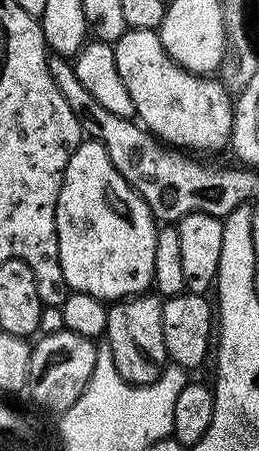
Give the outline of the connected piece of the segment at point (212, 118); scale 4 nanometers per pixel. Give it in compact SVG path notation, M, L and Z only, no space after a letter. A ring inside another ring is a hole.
M127 29L124 35L119 38L119 40L114 41L114 53L116 54L116 70L120 70L120 79L124 81L124 87L128 90L128 95L132 98L132 106L134 107L134 116L140 121L143 128L147 132L153 134L158 138L158 140L165 142L167 145L175 146L181 148L184 146L186 150L192 150L188 148L195 148L198 152L214 152L217 148L222 148L231 143L231 136L233 134L233 116L234 116L234 103L232 99L232 92L230 94L229 90L221 84L220 81L214 80L218 78L211 78L206 74L199 74L196 72L189 72L187 68L182 68L176 61L173 60L169 54L164 50L162 45L162 39L158 37L156 30L136 30Z

